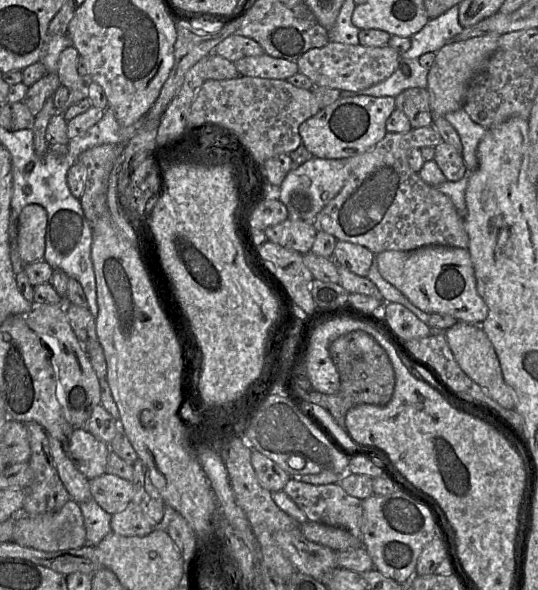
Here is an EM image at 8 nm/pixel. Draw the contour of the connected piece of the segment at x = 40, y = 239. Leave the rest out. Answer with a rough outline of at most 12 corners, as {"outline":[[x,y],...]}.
{"outline":[[25,206],[17,220],[24,264],[44,260],[47,212]]}

